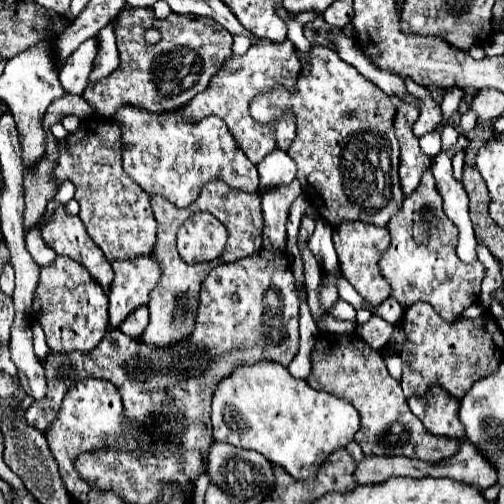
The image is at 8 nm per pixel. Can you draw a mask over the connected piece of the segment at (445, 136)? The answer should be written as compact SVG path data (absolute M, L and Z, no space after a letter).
M446 125L444 131L442 131L442 151L452 149L456 145L456 141L458 141L458 135L460 133L452 125Z

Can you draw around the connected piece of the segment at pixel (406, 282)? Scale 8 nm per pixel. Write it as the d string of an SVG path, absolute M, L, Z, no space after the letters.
M426 169L418 189L404 199L402 209L390 219L390 247L380 259L380 271L390 281L392 297L408 309L416 301L426 301L448 323L456 321L464 309L474 305L480 297L480 283L486 267L480 261L464 263L456 255L458 229L442 209L444 199L436 191L432 169Z

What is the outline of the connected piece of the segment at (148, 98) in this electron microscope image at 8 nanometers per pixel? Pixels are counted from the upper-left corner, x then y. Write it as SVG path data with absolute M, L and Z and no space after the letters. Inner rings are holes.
M126 7L120 11L118 19L114 21L114 33L118 39L118 53L120 53L120 67L110 77L102 79L100 83L86 87L84 97L90 101L96 113L102 113L104 117L112 119L116 113L116 107L120 105L138 105L146 111L172 111L178 107L184 107L190 103L200 91L204 91L210 83L210 79L224 67L224 63L232 57L232 33L224 31L222 27L212 29L206 25L208 19L196 17L196 15L180 15L170 13L166 19L158 19L152 9L148 7ZM150 27L158 27L162 31L162 41L158 45L148 45L144 39L144 31Z

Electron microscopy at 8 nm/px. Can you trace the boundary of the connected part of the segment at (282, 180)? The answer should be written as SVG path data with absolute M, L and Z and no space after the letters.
M272 151L258 165L260 189L270 189L278 185L288 185L296 175L296 163L286 151Z

